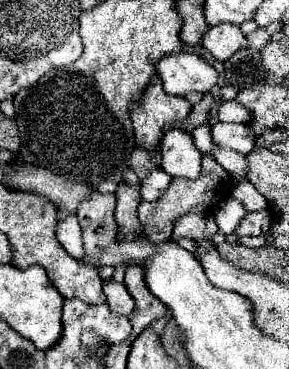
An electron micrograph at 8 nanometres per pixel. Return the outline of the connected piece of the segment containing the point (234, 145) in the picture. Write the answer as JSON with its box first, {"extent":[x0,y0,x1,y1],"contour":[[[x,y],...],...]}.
{"extent":[211,122,257,156],"contour":[[[217,122],[213,126],[211,134],[213,134],[213,142],[215,144],[227,146],[231,150],[237,150],[243,156],[247,156],[255,148],[255,142],[257,142],[253,132],[245,124],[223,124],[223,122]]]}

